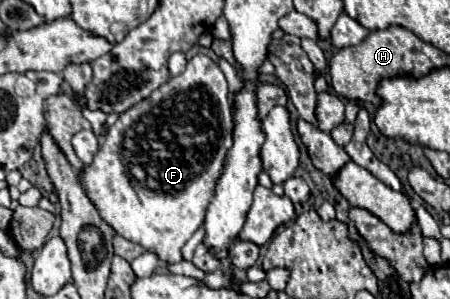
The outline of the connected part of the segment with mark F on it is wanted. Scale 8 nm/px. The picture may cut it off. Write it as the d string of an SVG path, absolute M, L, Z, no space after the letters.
M196 54L188 60L188 66L182 74L178 76L172 76L162 88L158 88L150 98L142 100L140 104L136 104L134 108L126 110L118 120L116 124L106 132L106 138L98 150L98 154L94 156L94 162L90 166L84 166L82 172L78 174L78 180L80 184L84 186L88 198L92 200L92 204L96 206L98 214L102 216L102 220L112 226L116 230L116 234L136 242L136 244L142 244L148 252L154 252L160 260L168 262L168 264L174 264L174 262L180 262L182 260L182 246L188 242L188 238L202 226L204 222L204 212L206 212L206 206L214 194L214 182L216 178L220 176L222 172L222 164L226 160L226 152L228 148L232 146L232 106L230 106L230 98L228 98L228 84L226 84L226 78L222 74L222 70L218 68L218 64L208 58L206 54Z

